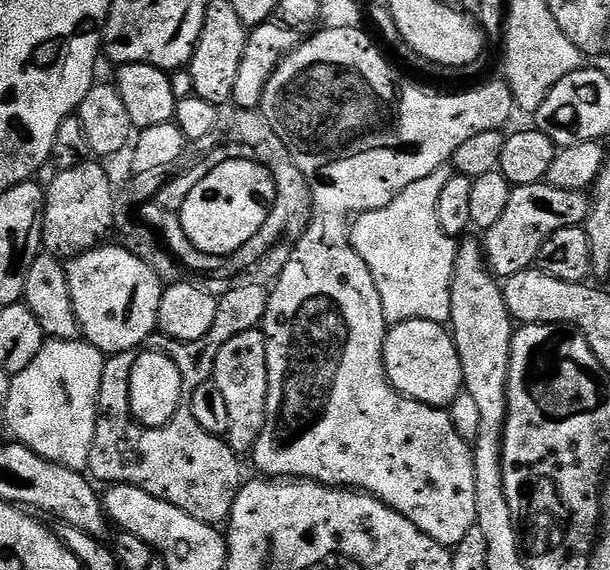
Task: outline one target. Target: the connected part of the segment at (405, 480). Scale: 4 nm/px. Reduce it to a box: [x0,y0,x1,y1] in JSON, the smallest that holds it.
[251,25,515,548]

